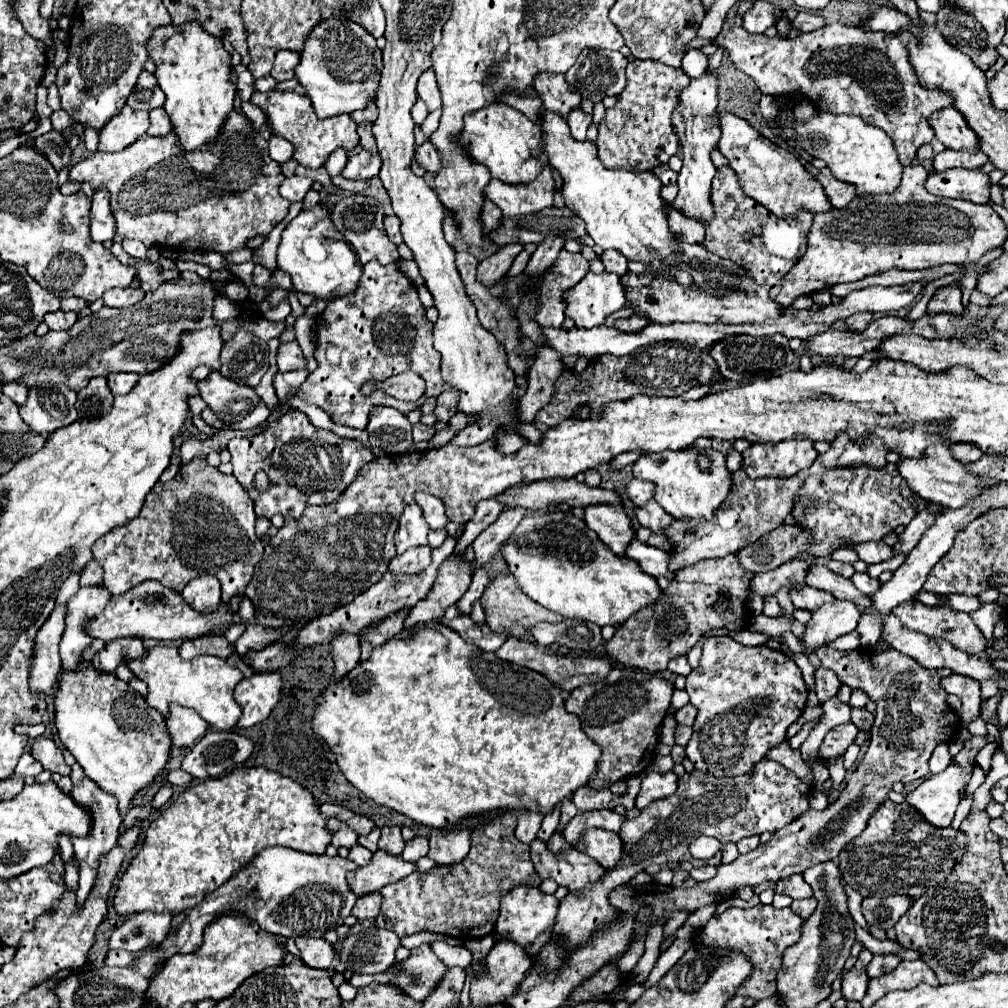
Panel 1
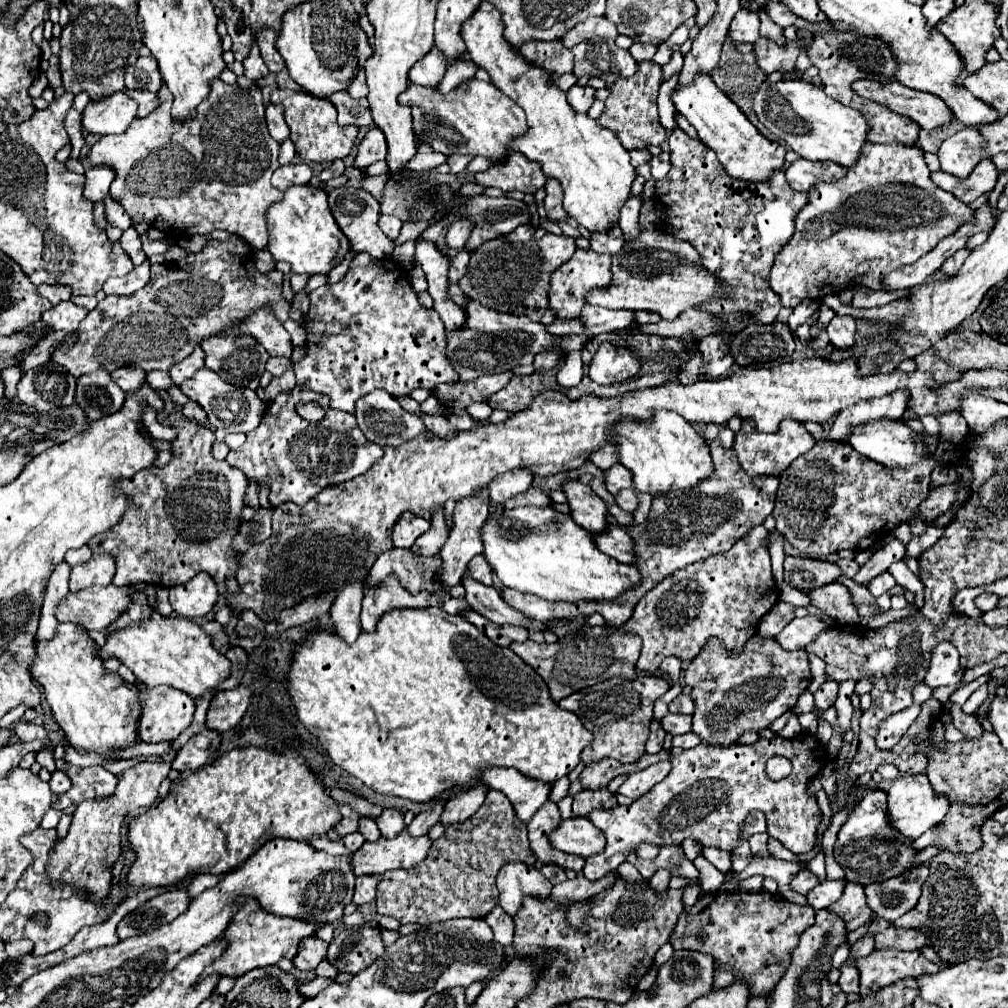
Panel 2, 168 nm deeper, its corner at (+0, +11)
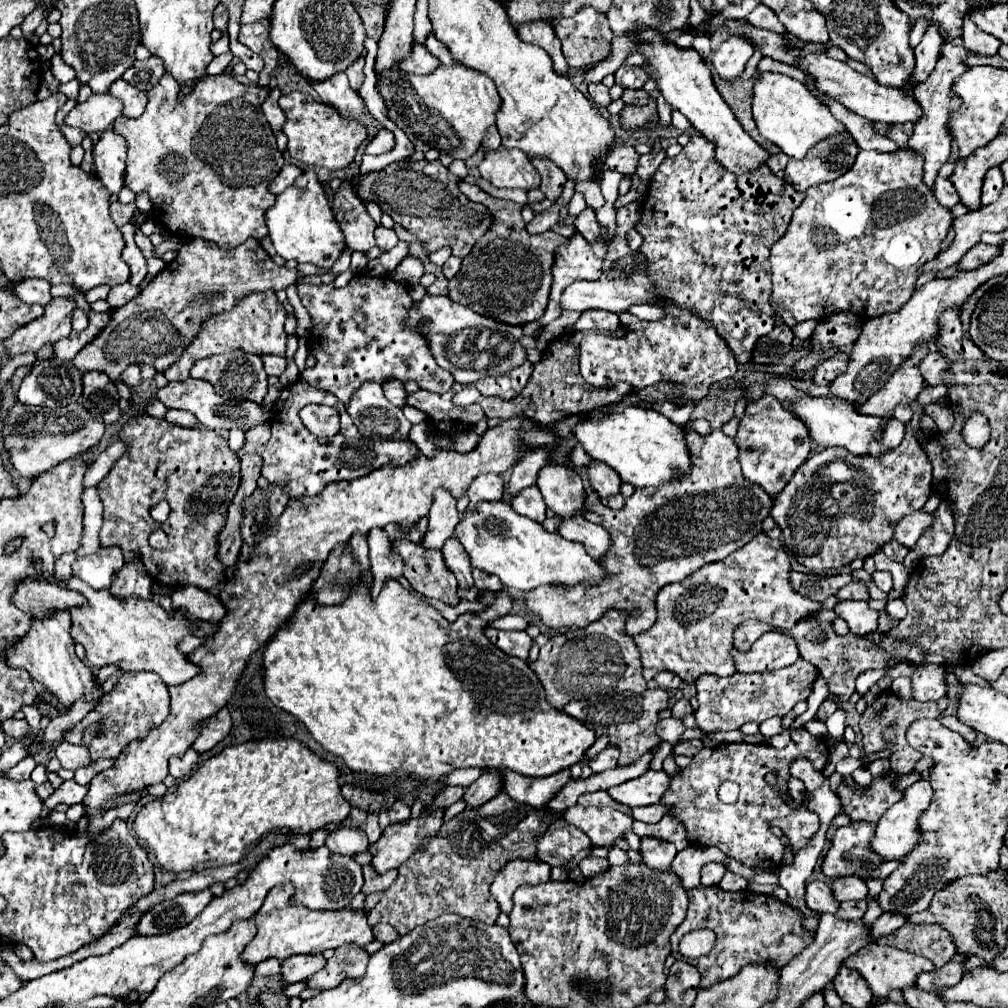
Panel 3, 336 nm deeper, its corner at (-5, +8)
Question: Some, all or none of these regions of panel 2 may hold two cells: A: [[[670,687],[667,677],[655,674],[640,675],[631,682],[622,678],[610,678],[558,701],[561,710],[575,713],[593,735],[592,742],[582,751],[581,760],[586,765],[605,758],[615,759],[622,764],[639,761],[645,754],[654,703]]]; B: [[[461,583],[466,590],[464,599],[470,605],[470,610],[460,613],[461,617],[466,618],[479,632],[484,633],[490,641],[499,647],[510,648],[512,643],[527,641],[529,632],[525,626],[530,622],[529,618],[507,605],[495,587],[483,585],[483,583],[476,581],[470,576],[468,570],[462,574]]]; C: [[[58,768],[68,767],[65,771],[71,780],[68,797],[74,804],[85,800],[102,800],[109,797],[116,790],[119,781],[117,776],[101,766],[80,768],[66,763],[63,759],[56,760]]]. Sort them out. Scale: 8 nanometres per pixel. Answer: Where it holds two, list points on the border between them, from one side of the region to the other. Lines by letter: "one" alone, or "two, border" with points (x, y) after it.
A: one
B: two, border (470, 609), (479, 612), (494, 623), (511, 623), (524, 626)
C: one

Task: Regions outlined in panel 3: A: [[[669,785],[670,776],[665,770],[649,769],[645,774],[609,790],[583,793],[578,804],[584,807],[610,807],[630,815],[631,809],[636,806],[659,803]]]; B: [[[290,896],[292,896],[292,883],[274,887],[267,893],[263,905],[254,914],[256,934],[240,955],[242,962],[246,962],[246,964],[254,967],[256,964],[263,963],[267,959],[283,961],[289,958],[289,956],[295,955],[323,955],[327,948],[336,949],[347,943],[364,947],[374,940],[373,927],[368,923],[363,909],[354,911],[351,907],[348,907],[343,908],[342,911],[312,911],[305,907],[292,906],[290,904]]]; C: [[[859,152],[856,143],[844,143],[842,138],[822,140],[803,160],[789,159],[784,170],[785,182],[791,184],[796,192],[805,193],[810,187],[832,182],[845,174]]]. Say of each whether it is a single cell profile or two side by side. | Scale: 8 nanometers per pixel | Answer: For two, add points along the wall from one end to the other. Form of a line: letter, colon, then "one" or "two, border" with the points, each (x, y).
A: two, border (606, 791), (612, 799), (631, 808)
B: one
C: one

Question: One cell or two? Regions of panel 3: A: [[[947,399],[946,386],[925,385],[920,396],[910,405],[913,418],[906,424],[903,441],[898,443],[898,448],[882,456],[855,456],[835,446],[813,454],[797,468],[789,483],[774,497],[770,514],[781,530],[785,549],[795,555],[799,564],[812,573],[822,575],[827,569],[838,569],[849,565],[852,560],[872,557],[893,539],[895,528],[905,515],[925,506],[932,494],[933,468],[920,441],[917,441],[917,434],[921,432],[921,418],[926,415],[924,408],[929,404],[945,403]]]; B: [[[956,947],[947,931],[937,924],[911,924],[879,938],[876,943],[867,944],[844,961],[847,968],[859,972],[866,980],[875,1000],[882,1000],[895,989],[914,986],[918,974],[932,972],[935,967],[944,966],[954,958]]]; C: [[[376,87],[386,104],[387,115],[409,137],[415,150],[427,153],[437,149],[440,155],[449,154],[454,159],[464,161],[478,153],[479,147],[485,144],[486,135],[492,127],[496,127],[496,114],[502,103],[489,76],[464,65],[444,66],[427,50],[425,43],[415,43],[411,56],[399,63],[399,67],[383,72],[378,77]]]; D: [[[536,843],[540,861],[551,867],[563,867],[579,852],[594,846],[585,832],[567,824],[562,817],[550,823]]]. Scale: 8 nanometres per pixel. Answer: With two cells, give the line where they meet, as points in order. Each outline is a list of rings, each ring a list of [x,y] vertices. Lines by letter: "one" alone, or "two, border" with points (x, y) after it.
A: one
B: two, border (876, 943), (890, 945), (911, 953), (923, 955), (936, 966)
C: two, border (440, 63), (435, 69), (425, 74), (409, 73), (398, 67)
D: one

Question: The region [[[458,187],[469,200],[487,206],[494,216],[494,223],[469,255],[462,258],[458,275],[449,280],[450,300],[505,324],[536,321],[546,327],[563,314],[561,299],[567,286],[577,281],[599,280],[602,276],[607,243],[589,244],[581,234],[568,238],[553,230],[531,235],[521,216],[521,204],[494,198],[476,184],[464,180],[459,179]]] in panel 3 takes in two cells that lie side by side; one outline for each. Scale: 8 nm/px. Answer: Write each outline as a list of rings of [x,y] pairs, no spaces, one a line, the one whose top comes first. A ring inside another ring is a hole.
[[[459,179],[458,187],[469,200],[487,206],[494,216],[494,223],[476,242],[469,255],[462,258],[458,275],[449,280],[448,298],[505,324],[520,325],[541,319],[550,296],[555,251],[558,246],[567,245],[570,238],[553,230],[531,235],[527,233],[521,216],[521,204],[494,198],[476,184],[464,180]]]
[[[578,233],[570,238],[567,245],[558,246],[558,249],[555,251],[555,262],[552,268],[548,305],[545,309],[545,315],[536,321],[541,327],[546,327],[547,324],[550,324],[553,320],[557,320],[561,314],[563,314],[564,308],[562,308],[561,299],[563,291],[567,286],[577,281],[599,280],[602,276],[606,251],[607,243],[589,244],[589,242],[585,240],[585,237]]]

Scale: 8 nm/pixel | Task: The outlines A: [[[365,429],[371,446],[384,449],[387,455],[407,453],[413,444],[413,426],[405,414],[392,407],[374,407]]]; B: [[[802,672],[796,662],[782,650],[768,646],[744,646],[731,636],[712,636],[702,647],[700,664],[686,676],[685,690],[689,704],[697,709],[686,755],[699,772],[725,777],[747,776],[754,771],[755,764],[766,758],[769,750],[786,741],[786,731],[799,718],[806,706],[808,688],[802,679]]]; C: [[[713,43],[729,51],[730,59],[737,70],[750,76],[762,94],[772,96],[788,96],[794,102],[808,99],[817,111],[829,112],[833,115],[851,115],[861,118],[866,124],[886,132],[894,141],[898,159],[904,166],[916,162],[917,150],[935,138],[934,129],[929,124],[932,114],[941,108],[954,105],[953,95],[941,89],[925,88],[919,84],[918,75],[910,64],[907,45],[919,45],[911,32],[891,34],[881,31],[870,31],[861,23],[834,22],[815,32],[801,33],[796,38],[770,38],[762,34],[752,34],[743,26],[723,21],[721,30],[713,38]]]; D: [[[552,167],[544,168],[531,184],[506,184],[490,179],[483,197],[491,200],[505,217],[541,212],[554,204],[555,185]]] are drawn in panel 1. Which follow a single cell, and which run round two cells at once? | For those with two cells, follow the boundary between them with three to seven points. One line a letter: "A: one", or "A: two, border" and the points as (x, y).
A: one
B: one
C: one
D: one

